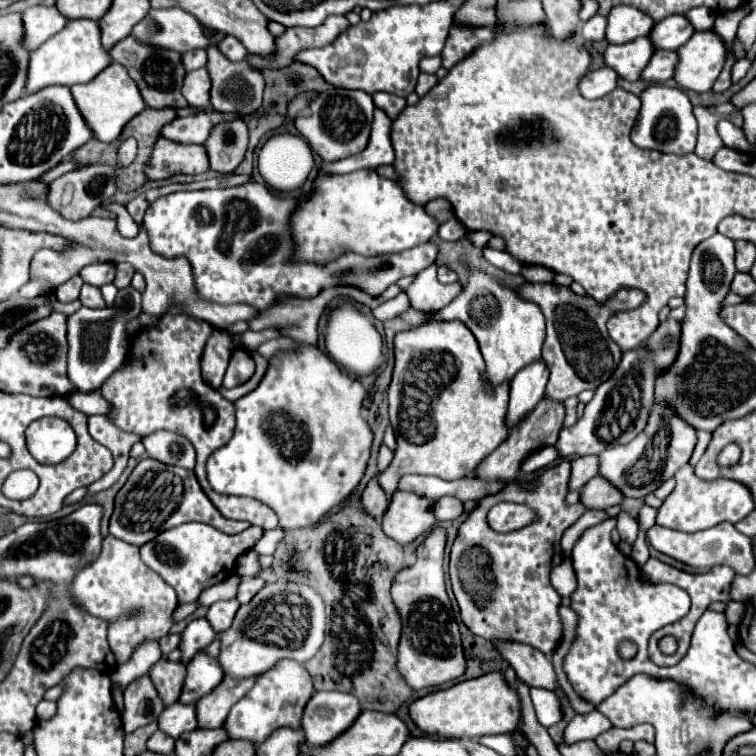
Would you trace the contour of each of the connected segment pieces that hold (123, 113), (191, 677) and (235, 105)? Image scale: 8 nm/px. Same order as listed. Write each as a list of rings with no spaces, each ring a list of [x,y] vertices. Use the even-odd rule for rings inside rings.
[[[109,63],[109,67],[105,67],[91,83],[73,85],[71,95],[73,101],[77,103],[77,109],[81,109],[81,117],[85,119],[87,127],[93,131],[93,137],[103,143],[115,141],[121,129],[125,127],[125,123],[145,109],[137,85],[127,75],[127,69],[119,63]]]
[[[195,655],[187,663],[187,677],[179,695],[179,703],[189,705],[197,703],[201,697],[209,695],[223,679],[223,671],[217,663],[217,659],[211,659],[207,655]]]
[[[215,45],[207,47],[207,55],[209,55],[207,71],[211,77],[211,107],[221,113],[237,113],[237,115],[249,115],[249,113],[257,111],[261,107],[263,87],[265,87],[261,71],[253,69],[245,61],[233,63],[233,61],[225,59]]]

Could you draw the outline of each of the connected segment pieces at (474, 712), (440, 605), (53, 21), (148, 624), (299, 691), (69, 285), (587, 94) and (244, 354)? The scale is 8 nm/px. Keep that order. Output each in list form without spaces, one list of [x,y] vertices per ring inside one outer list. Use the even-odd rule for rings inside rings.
[[[497,671],[481,675],[477,679],[461,681],[449,689],[433,691],[409,705],[409,717],[425,735],[437,735],[441,739],[475,739],[481,735],[511,733],[521,715],[521,703],[517,693],[505,683],[505,677]]]
[[[443,527],[433,531],[417,545],[415,565],[397,571],[391,587],[391,599],[401,615],[401,639],[397,645],[397,671],[411,689],[425,689],[457,679],[465,671],[461,635],[453,617],[451,601],[445,591],[443,551],[447,533]]]
[[[31,7],[23,13],[23,47],[37,49],[65,27],[67,19],[55,7]]]
[[[113,535],[103,539],[103,551],[95,563],[77,573],[69,591],[73,599],[91,615],[109,623],[109,643],[117,663],[131,657],[135,647],[145,639],[161,639],[169,633],[171,613],[177,607],[177,595],[157,573],[153,573],[139,557],[139,547],[125,543]]]
[[[281,659],[277,667],[271,667],[269,671],[257,675],[253,689],[231,709],[223,727],[227,729],[229,739],[245,739],[255,745],[263,743],[275,729],[301,727],[303,707],[311,695],[313,695],[313,683],[305,667],[297,661]]]
[[[79,275],[77,277],[71,277],[67,283],[63,283],[63,285],[57,287],[55,295],[57,295],[57,299],[61,303],[71,303],[71,301],[75,301],[79,297],[79,291],[81,291],[81,285],[83,284],[83,279]]]
[[[603,67],[603,69],[589,71],[587,75],[583,75],[577,87],[585,99],[599,99],[617,87],[617,79],[619,77],[615,71],[611,71],[609,67]]]
[[[235,349],[229,361],[229,367],[225,371],[225,379],[223,379],[223,387],[235,387],[245,383],[255,371],[255,363],[249,351],[245,349]]]

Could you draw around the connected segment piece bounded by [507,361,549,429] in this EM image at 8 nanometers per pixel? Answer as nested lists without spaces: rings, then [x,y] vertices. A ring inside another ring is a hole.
[[[533,363],[525,367],[517,377],[511,381],[511,399],[507,409],[507,427],[513,429],[529,411],[537,407],[537,403],[545,395],[545,385],[549,379],[549,371],[545,363]]]

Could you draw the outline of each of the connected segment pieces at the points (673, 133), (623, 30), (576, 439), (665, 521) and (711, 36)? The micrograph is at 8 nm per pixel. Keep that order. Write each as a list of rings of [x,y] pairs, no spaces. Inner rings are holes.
[[[649,85],[641,93],[641,103],[643,107],[639,111],[639,119],[631,131],[631,139],[635,145],[673,155],[687,155],[695,151],[697,121],[693,117],[693,105],[681,89],[667,85]]]
[[[617,5],[607,15],[607,41],[629,43],[637,37],[649,35],[653,25],[655,21],[643,11],[629,7],[629,5]]]
[[[645,345],[633,351],[625,351],[613,377],[595,389],[593,399],[585,405],[583,417],[559,433],[557,449],[561,457],[569,455],[597,455],[613,445],[625,445],[633,441],[649,421],[649,411],[653,409],[655,391],[655,363]]]
[[[691,465],[681,467],[675,473],[675,479],[677,479],[677,485],[675,485],[673,493],[659,507],[659,515],[657,515],[659,527],[695,533],[695,531],[715,527],[717,523],[723,523],[723,521],[737,523],[755,509],[749,489],[737,481],[731,481],[731,479],[701,481],[699,477],[695,477]]]
[[[695,31],[693,37],[677,49],[679,61],[673,81],[681,89],[711,91],[725,65],[725,43],[715,31]]]

